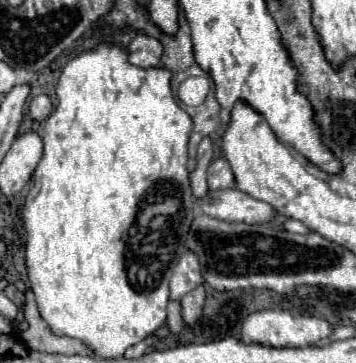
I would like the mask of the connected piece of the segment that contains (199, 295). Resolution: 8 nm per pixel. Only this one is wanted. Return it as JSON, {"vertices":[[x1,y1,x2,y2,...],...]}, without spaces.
{"vertices":[[195,287,181,299,181,317,185,327,193,327,203,317,203,305,205,305,205,287]]}

